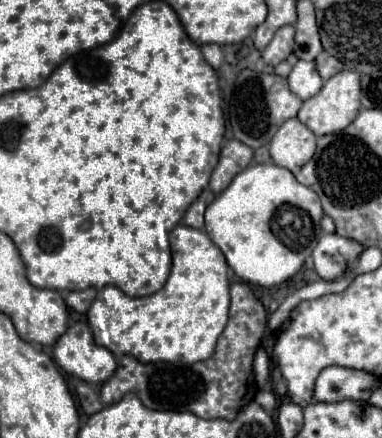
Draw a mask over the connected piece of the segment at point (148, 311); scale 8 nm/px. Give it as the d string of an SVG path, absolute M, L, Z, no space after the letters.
M177 225L169 233L169 245L173 255L173 269L161 291L149 297L127 297L115 285L107 285L97 291L97 297L87 311L87 319L93 331L95 343L101 347L107 347L115 357L133 355L141 363L157 363L157 361L197 363L213 355L217 337L221 335L227 323L227 313L229 313L227 261L221 249L217 249L217 245L213 245L213 241L207 237L207 233L187 225Z

